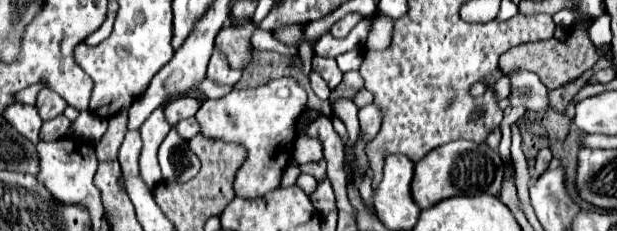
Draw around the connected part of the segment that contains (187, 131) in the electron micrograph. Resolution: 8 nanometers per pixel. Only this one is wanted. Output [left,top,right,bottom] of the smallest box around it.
[175,117,201,139]

